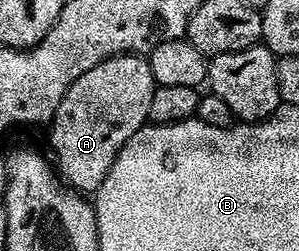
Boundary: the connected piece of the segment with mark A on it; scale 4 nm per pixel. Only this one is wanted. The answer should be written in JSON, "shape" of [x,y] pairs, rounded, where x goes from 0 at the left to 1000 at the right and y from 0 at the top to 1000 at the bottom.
{"shape":[[[395,215],[385,231],[351,231],[321,271],[294,271],[214,367],[214,398],[201,398],[201,430],[187,430],[161,514],[167,598],[181,610],[174,661],[217,737],[278,781],[328,761],[401,590],[472,502],[492,498],[518,339],[498,227]]]}

